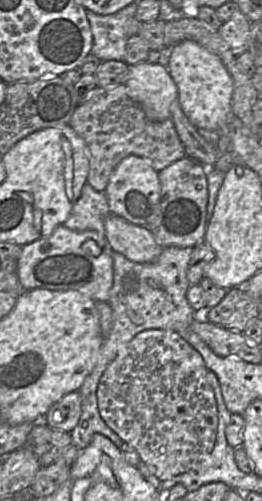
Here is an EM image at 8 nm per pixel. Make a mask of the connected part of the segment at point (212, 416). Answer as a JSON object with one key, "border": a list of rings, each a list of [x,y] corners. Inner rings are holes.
{"border":[[[149,329],[137,334],[117,354],[116,358],[108,365],[100,378],[97,388],[97,404],[100,416],[125,443],[132,446],[139,454],[140,459],[150,469],[151,473],[160,481],[170,480],[174,476],[191,470],[202,462],[213,450],[218,428],[218,409],[215,393],[208,381],[208,368],[201,354],[185,341],[177,332],[170,329]]]}

